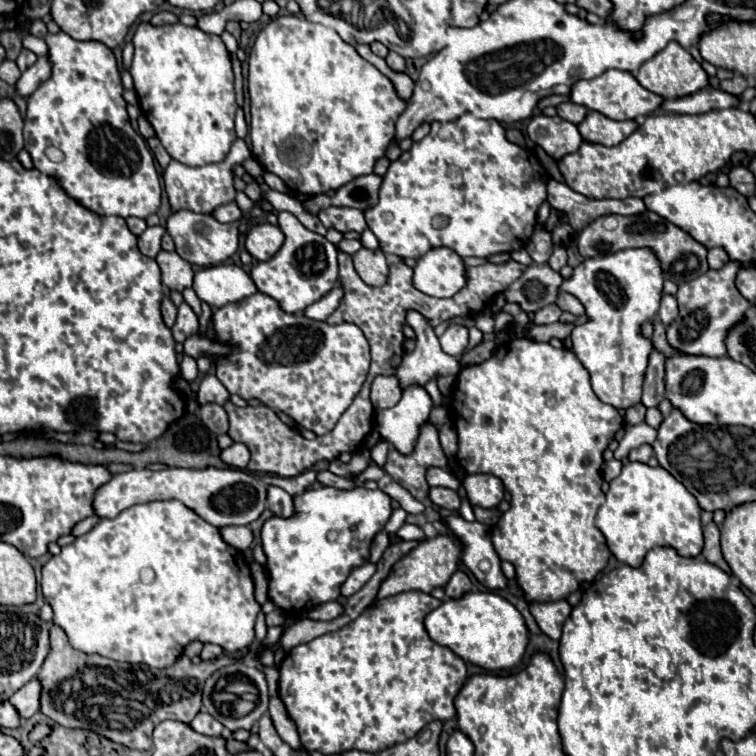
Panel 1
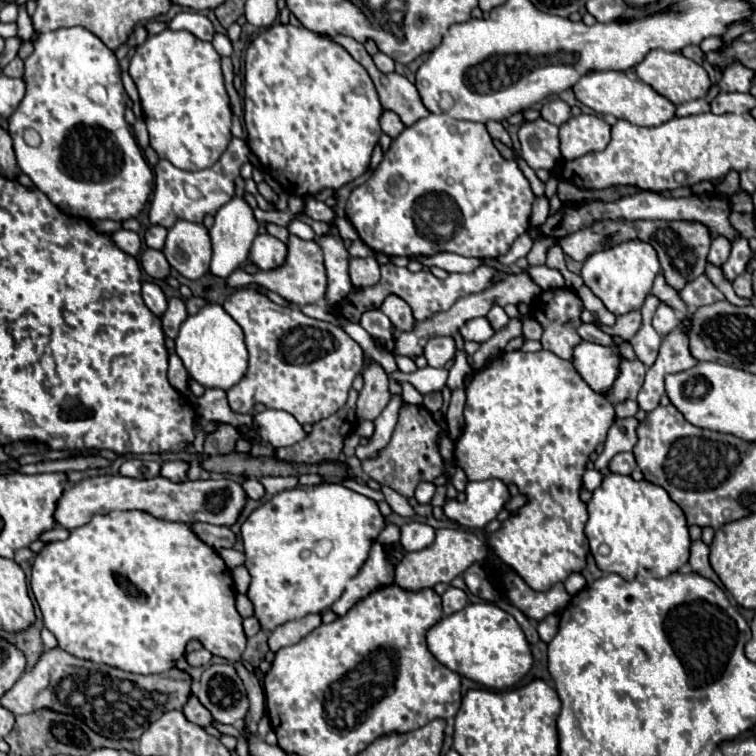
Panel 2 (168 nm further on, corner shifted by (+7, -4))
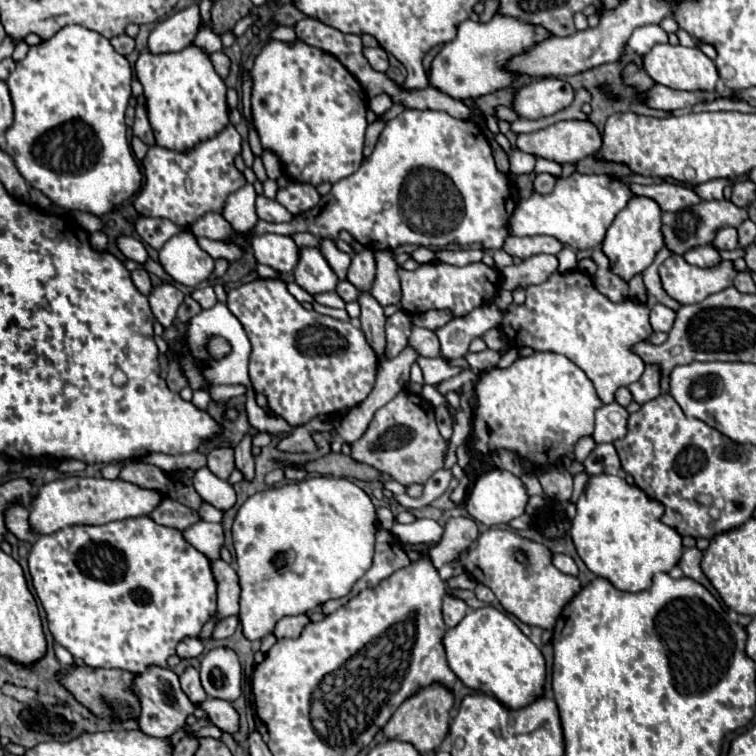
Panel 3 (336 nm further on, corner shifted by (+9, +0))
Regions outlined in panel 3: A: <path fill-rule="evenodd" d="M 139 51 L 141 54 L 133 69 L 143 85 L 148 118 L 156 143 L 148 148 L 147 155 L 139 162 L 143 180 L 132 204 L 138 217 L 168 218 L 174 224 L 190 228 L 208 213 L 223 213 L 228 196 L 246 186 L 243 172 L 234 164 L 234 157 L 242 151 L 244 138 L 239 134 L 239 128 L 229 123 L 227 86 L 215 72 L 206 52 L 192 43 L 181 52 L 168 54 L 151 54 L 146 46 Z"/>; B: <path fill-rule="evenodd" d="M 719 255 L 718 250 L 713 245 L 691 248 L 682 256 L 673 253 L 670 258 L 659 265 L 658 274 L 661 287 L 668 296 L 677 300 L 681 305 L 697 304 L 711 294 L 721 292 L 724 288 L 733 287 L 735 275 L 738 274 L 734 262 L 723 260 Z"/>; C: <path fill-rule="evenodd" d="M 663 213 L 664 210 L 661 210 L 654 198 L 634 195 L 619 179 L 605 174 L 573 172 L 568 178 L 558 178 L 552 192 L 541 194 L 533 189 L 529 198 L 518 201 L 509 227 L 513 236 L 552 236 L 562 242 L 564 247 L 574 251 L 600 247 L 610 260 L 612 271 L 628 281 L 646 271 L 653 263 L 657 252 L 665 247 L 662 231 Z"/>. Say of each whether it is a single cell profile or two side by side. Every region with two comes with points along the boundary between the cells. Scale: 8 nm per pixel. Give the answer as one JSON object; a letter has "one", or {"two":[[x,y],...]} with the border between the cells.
{"A":{"two":[[229,123],[212,137],[200,139],[185,150],[171,149],[155,143]]},"B":{"two":[[681,256],[689,263],[703,267],[714,265],[721,261]]},"C":{"two":[[633,194],[623,209],[612,220],[605,232],[600,247]]}}

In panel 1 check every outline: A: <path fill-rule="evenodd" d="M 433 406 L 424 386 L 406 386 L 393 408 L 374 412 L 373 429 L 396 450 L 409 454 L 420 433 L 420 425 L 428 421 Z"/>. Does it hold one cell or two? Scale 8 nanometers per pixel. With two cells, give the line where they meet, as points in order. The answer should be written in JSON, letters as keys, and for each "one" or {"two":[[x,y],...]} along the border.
{"A":"one"}

